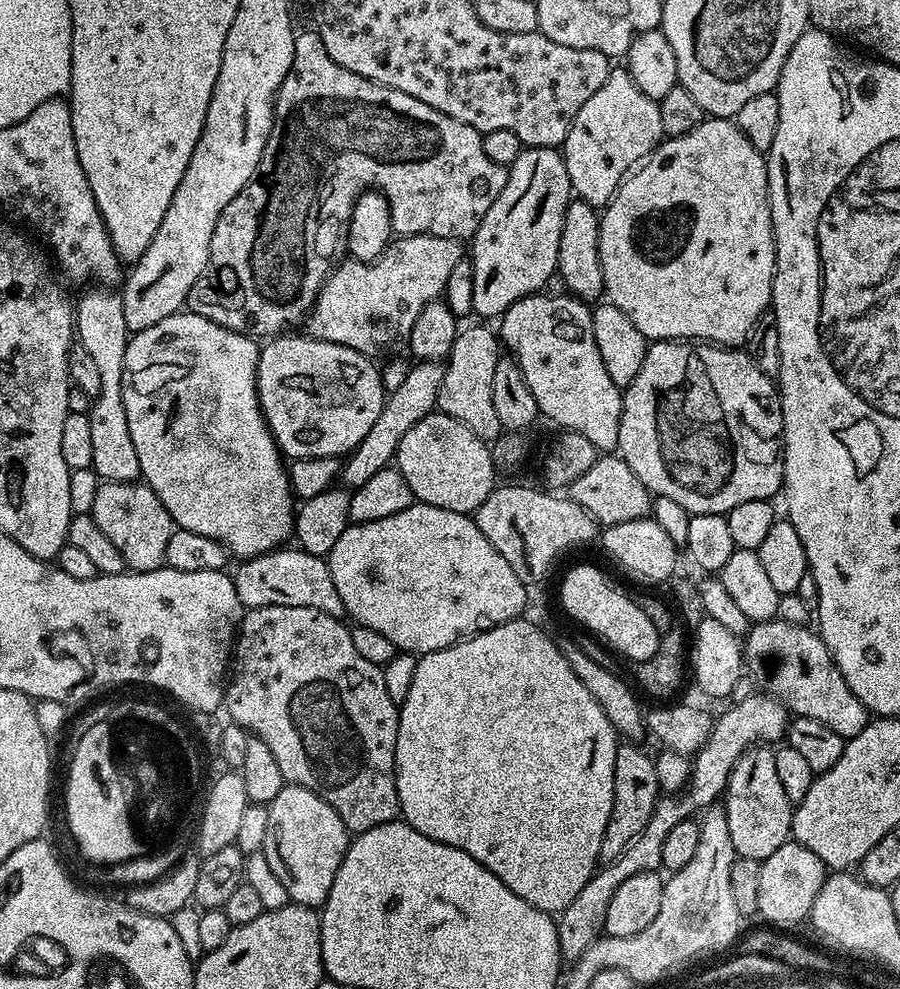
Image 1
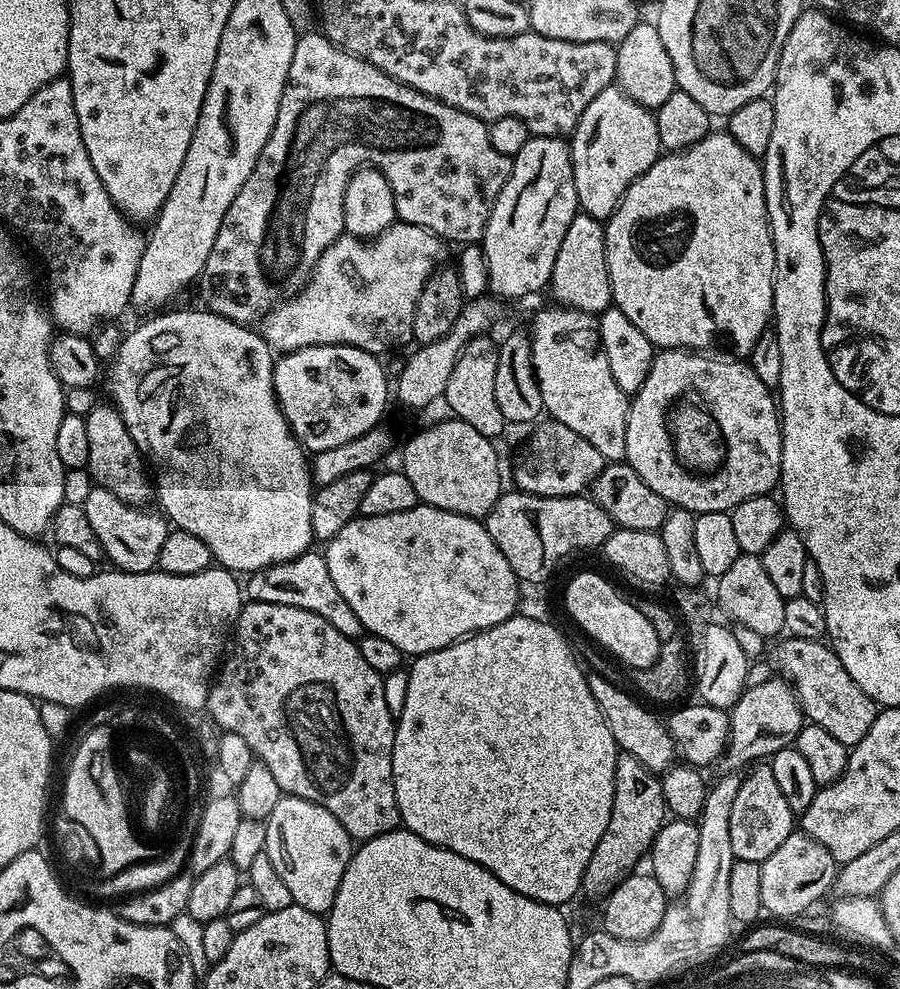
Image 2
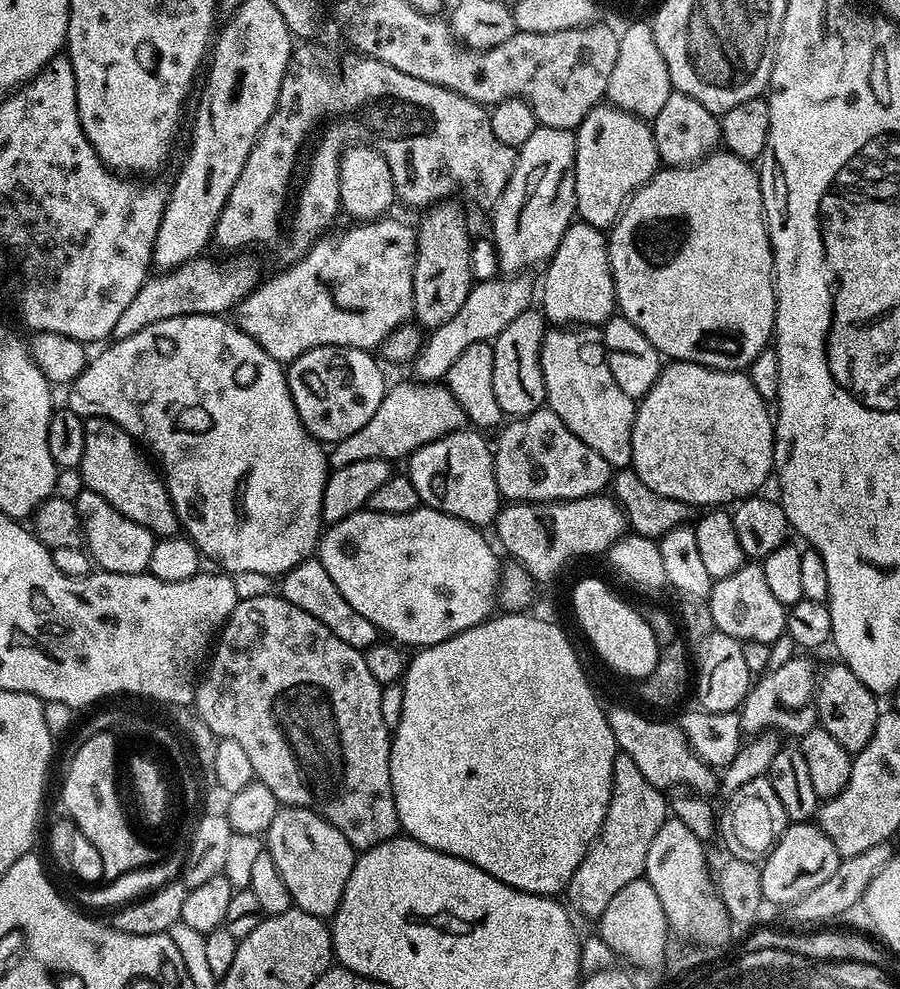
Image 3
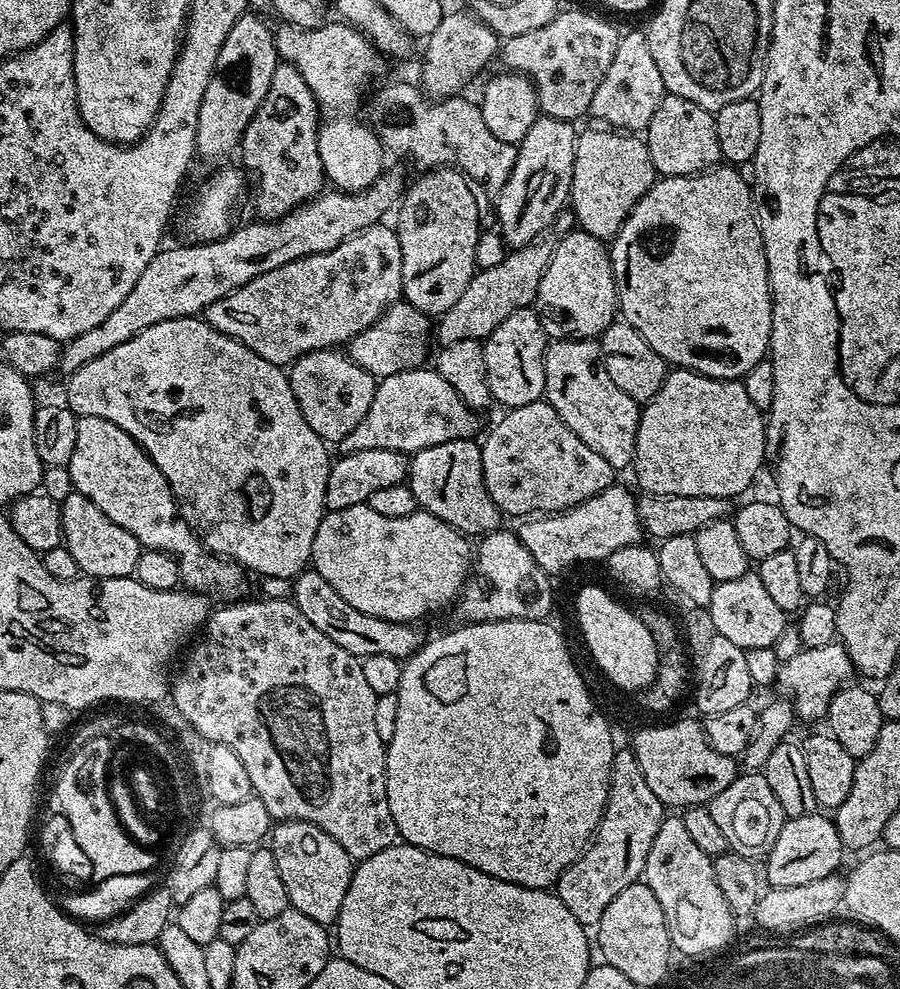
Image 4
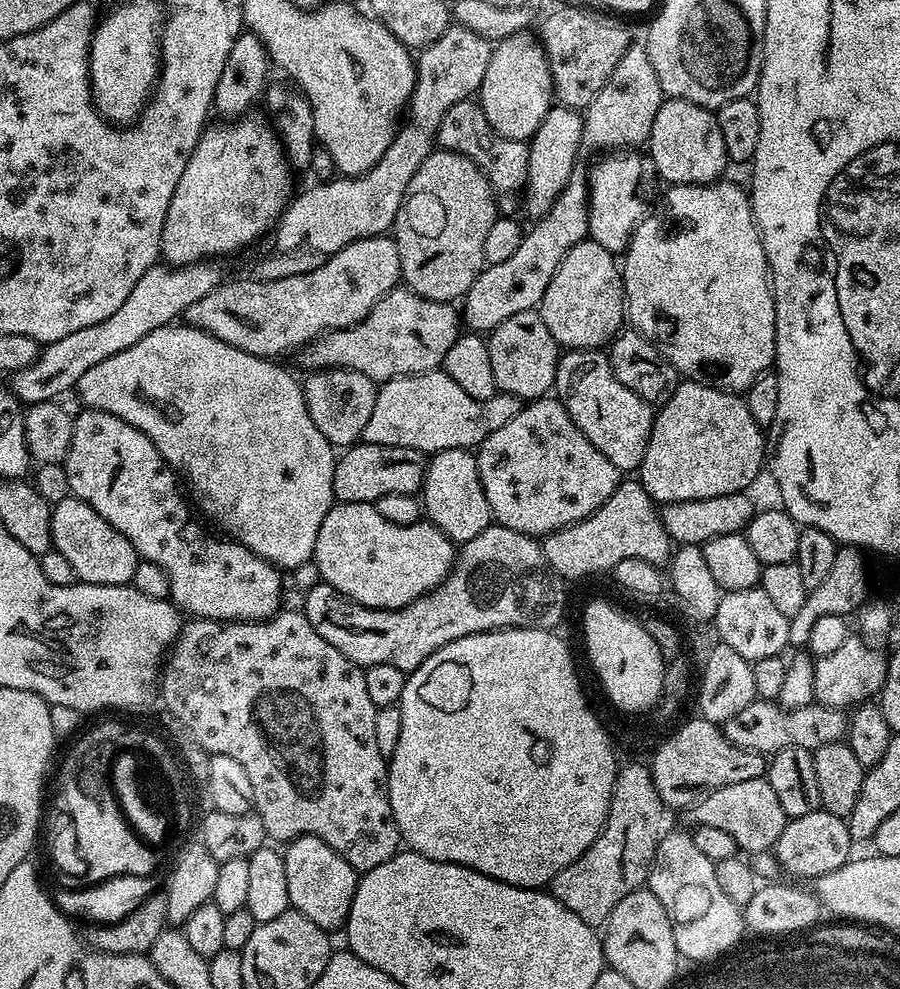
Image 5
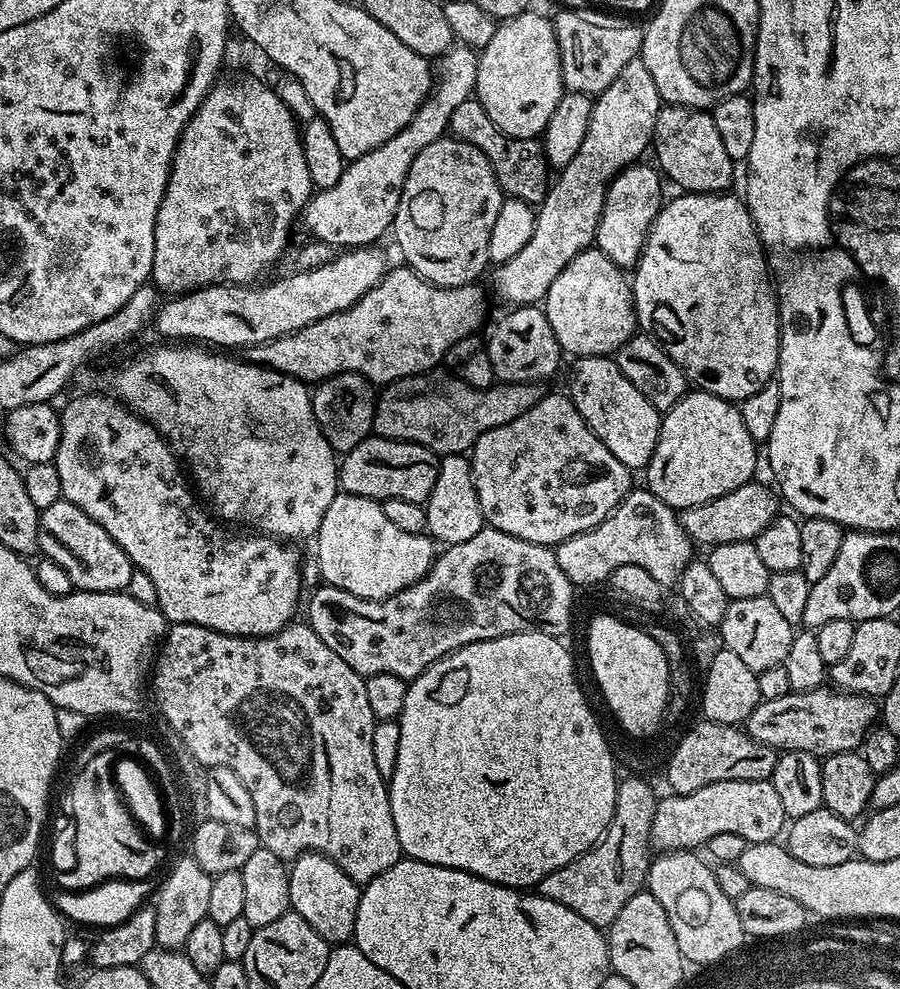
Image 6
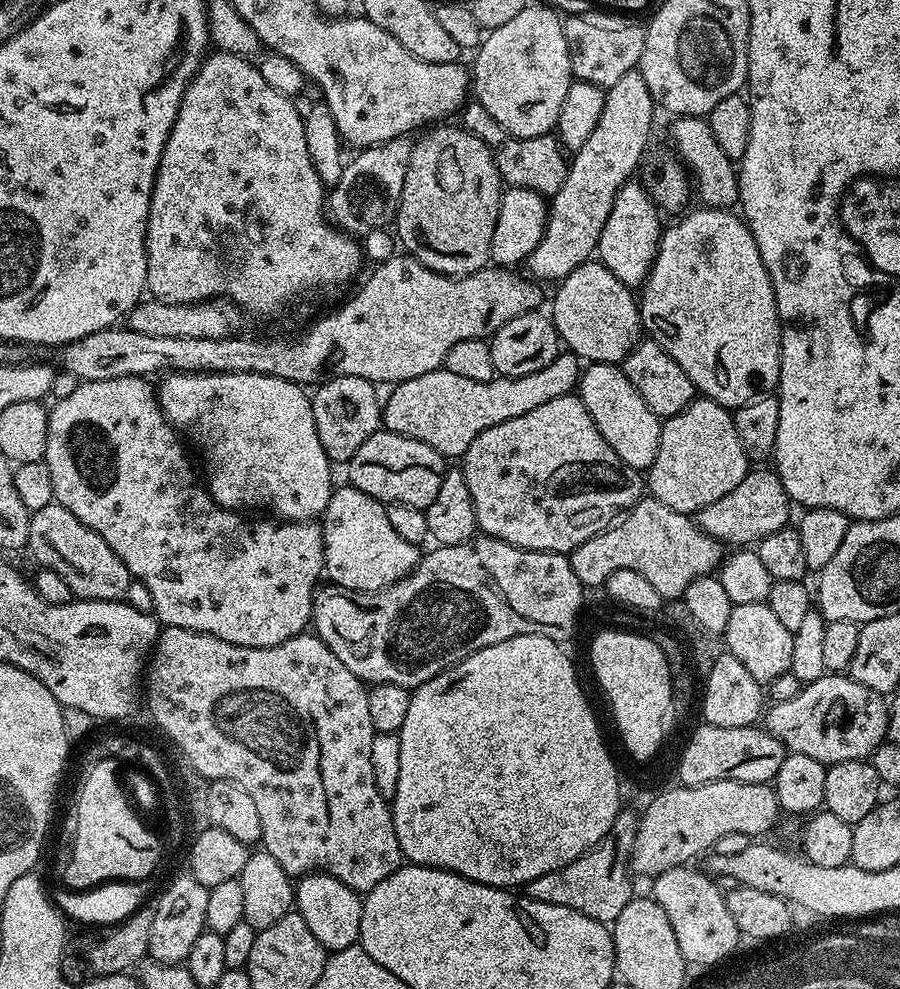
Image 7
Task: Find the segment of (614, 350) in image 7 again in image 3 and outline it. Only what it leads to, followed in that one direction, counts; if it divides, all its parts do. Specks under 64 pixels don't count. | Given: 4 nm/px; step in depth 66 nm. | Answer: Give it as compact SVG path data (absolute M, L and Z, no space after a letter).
M574 222L566 230L566 234L562 238L562 242L557 246L556 252L552 259L547 261L546 269L548 273L544 276L544 305L542 311L544 319L552 326L603 326L605 322L611 320L614 313L617 311L616 307L616 287L614 286L614 278L612 277L612 267L610 266L610 258L608 257L608 236L605 235L601 229L590 226L583 222Z

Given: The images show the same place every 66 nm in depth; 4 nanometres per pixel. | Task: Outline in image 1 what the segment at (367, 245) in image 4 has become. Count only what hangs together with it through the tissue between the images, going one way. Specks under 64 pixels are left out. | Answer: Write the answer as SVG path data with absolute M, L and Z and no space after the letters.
M401 236L393 239L388 249L370 264L364 264L361 260L345 259L333 267L320 288L316 304L306 317L307 335L313 340L325 340L353 348L355 352L369 358L399 353L400 347L403 349L408 343L410 330L414 330L414 321L418 319L418 314L422 314L422 310L431 300L443 297L450 273L465 256L465 245L454 238Z

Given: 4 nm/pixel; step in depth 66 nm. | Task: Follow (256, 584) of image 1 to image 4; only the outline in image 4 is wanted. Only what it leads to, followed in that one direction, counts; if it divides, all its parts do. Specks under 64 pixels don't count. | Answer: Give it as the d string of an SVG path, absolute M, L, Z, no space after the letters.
M315 570L301 572L295 577L294 584L294 603L298 610L302 610L302 614L306 614L306 618L310 618L310 622L314 622L314 626L318 626L318 630L326 634L326 638L334 638L334 642L338 642L342 650L350 650L350 654L361 658L386 654L401 662L420 651L422 639L420 640L420 632L416 629L419 627L415 623L399 624L362 614L362 610L354 610L354 606L350 606L350 602L346 602L346 598L342 598L342 594L338 594L338 590L334 590L334 586L330 586L330 582L326 582L326 578L322 578L322 574Z

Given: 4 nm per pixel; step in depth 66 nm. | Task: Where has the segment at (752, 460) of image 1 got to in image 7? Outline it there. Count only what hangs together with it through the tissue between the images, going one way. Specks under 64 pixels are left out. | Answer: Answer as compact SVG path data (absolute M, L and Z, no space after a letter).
M697 398L690 406L686 406L686 410L667 417L661 423L658 454L652 467L647 469L646 488L651 499L670 506L670 510L695 514L710 506L710 502L718 502L722 494L730 494L730 490L734 490L734 486L738 486L738 482L746 478L749 470L750 461L738 438L733 413L721 406L717 400Z

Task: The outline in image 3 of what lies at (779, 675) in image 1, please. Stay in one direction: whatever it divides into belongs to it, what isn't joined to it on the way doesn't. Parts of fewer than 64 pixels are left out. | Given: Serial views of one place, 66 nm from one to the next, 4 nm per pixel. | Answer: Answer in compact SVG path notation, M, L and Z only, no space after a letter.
M835 662L818 676L814 707L819 727L825 728L837 742L842 742L846 751L861 752L874 734L874 726L880 721L882 708L876 705L877 693L871 692L842 662Z

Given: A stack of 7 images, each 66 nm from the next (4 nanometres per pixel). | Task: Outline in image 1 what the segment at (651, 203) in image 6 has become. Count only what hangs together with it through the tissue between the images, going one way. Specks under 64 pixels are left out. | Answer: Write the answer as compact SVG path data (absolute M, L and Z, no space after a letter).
M613 67L608 73L602 90L597 90L582 110L574 118L570 126L570 134L562 146L562 155L566 162L566 174L570 174L572 191L581 200L585 200L592 208L600 210L612 201L614 194L624 183L626 177L639 165L647 160L657 144L665 135L659 113L660 105L651 100L634 82L634 78L623 67Z

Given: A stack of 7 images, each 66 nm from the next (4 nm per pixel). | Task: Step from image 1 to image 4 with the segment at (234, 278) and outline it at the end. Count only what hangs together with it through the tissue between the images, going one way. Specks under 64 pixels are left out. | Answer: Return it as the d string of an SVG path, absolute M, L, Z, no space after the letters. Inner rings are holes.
M277 63L270 90L257 110L256 117L244 131L244 139L238 145L239 155L244 155L243 167L250 176L252 171L252 176L256 179L256 212L261 221L282 219L286 213L293 212L301 204L315 200L325 187L324 166L318 152L320 122L320 107L316 104L316 98L302 74L293 64ZM388 84L375 89L371 123L381 144L389 153L412 155L416 160L425 160L428 166L458 168L487 191L489 188L492 194L499 194L516 165L517 145L502 142L490 131L475 99L464 100L459 95L433 100L413 84Z

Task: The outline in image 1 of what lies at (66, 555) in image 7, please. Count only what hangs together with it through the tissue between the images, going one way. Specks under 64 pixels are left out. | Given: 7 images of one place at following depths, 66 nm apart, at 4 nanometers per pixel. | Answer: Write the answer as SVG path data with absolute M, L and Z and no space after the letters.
M113 480L100 482L94 497L90 515L98 522L98 530L114 542L118 554L122 554L125 565L134 572L149 572L155 568L165 567L164 555L166 542L170 542L170 534L174 523L160 496L144 482L119 484Z

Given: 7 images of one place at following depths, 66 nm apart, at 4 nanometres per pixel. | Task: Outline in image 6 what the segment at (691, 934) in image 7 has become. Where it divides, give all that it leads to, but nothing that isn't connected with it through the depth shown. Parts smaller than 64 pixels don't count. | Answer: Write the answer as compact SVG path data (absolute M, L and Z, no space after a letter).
M681 850L679 852L660 852L659 855L649 863L648 879L646 881L647 891L658 898L662 910L666 910L666 918L670 918L670 926L674 930L674 938L678 938L678 950L684 955L685 961L692 964L716 964L719 960L727 958L731 952L739 953L740 943L746 940L746 933L742 922L738 918L735 900L726 898L722 889L718 887L718 878L713 865L703 855L692 850Z

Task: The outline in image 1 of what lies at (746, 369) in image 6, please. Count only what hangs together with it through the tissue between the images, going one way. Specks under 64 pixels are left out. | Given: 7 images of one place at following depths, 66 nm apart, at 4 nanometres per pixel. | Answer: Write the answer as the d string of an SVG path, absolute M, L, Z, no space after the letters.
M704 118L688 133L661 139L647 160L643 161L625 179L614 198L603 209L600 217L600 265L607 299L649 341L678 340L681 342L707 342L725 348L740 348L752 333L756 320L769 311L772 302L772 283L776 277L776 235L772 229L772 207L768 201L768 165L765 153L750 146L750 138L738 130L728 118Z

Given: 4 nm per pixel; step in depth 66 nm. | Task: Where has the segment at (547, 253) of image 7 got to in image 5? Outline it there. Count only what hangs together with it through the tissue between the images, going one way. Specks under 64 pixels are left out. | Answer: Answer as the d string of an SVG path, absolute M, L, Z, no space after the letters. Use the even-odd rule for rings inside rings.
M633 44L626 54L622 54L622 62L614 66L614 74L610 74L606 86L602 86L602 90L598 90L595 98L583 109L583 151L636 150L647 145L654 116L665 99L658 74L654 74L654 66L650 66L647 47ZM578 166L572 171L554 206L550 206L548 213L533 224L536 225L523 233L518 250L514 250L506 262L487 265L474 286L470 286L462 300L465 329L476 334L488 334L513 314L533 311L542 294L546 294L546 286L550 286L550 278L554 278L562 258L566 258L568 251L578 246L578 242L589 239L588 177L583 167Z

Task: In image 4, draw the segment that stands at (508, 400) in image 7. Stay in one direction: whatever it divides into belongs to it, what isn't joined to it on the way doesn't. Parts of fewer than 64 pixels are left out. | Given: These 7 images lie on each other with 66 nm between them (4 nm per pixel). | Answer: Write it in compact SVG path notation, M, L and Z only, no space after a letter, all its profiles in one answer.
M435 367L411 368L385 376L377 383L374 402L366 412L366 418L362 418L346 438L338 441L338 448L341 453L394 450L415 454L430 446L442 446L442 442L479 437L480 416L477 409L462 402L458 390L454 390L454 386L450 386Z

